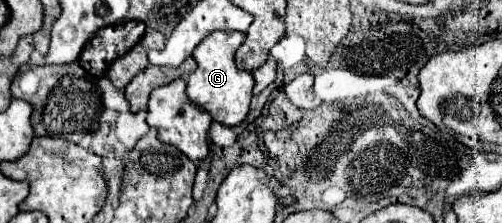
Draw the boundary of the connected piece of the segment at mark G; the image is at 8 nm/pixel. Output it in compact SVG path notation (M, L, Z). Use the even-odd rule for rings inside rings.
M213 31L193 51L197 71L191 73L187 79L187 97L209 111L213 121L229 127L239 125L247 117L253 95L253 75L249 71L241 71L235 65L235 51L243 43L243 39L245 35L239 31Z

